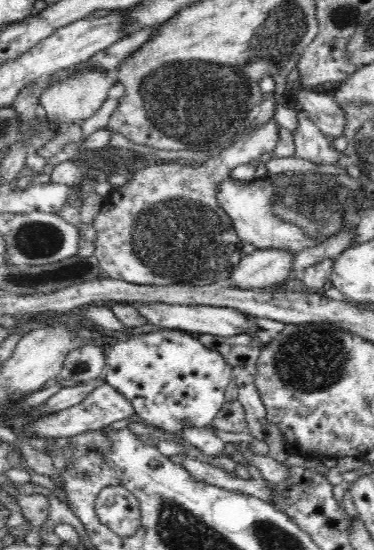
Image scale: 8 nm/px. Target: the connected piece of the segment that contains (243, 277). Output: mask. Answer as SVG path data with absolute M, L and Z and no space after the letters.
M279 249L256 250L251 255L243 255L241 262L233 269L233 273L229 274L225 283L237 289L259 290L283 282L293 269L295 255L297 254Z

